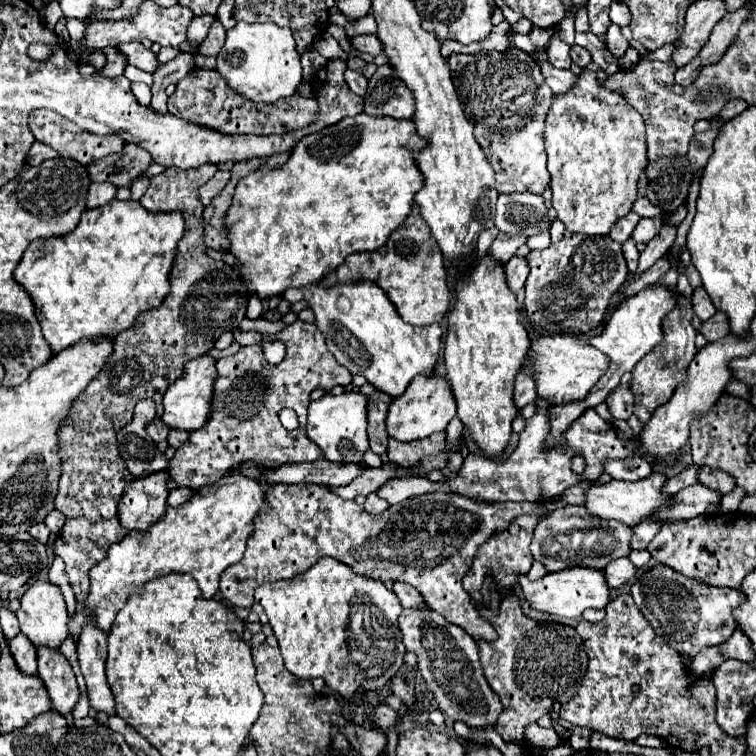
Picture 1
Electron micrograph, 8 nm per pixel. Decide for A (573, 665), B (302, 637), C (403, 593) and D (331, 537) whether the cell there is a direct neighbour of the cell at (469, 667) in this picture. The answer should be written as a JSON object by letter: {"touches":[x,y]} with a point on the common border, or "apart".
{"A":{"touches":[489,685]},"B":{"touches":[401,631]},"C":{"touches":[414,608]},"D":{"touches":[452,623]}}

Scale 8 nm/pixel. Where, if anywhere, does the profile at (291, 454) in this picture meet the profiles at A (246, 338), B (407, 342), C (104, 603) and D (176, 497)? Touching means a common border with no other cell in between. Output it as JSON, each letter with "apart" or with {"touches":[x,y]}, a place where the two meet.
{"A":{"touches":[250,345]},"B":{"touches":[330,351]},"C":{"touches":[216,482]},"D":{"touches":[186,486]}}

